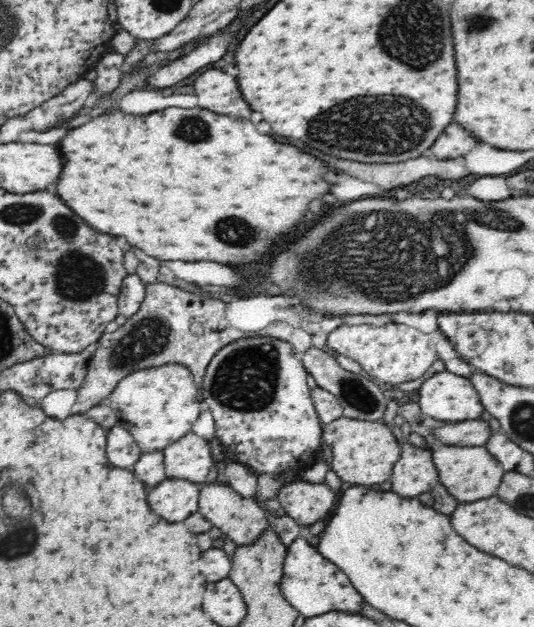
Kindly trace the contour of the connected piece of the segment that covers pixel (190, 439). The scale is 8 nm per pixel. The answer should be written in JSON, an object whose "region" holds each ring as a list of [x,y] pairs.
{"region":[[[186,432],[180,440],[161,450],[168,478],[183,478],[200,484],[206,481],[210,468],[216,464],[209,441],[194,432]]]}

